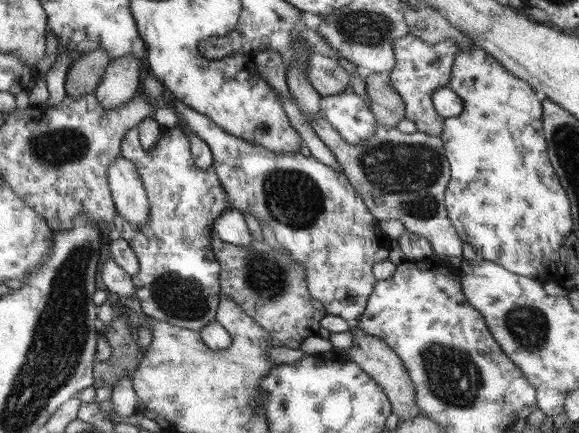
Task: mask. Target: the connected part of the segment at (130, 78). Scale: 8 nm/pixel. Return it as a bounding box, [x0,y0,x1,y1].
[94,55,141,110]

